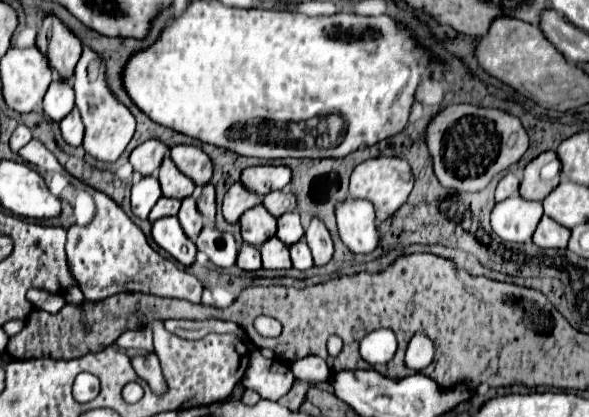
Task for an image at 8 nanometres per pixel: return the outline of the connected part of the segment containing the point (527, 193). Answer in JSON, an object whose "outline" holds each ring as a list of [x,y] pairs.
{"outline":[[[545,151],[539,157],[535,157],[531,163],[527,163],[525,175],[523,175],[523,181],[521,181],[521,187],[519,187],[519,193],[521,193],[523,199],[541,201],[557,187],[559,177],[553,177],[549,181],[541,179],[541,167],[555,161],[555,159],[557,159],[557,155],[553,151]]]}

